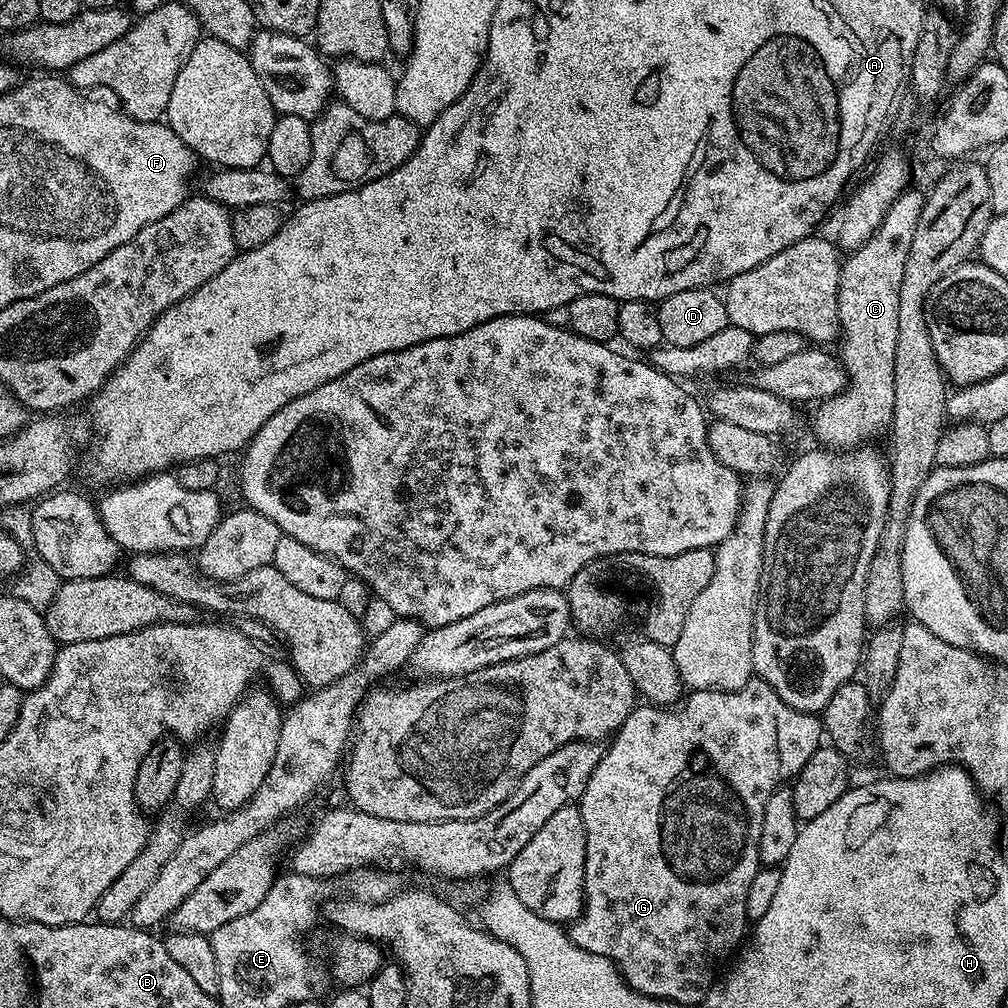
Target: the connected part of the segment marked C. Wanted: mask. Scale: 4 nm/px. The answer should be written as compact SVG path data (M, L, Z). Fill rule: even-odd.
M906 190L903 195L899 196L892 205L890 210L884 216L884 220L880 223L880 229L872 235L871 238L860 247L859 250L853 251L849 260L845 259L840 265L840 289L838 290L838 318L840 319L840 335L838 337L838 345L840 344L840 352L838 351L838 359L841 366L844 367L846 373L846 383L842 391L831 396L829 400L819 401L816 417L812 420L812 432L821 440L823 447L828 450L851 450L867 445L872 442L875 436L885 435L886 429L892 423L892 415L894 414L894 354L898 350L898 290L902 286L902 270L906 270L906 258L910 254L910 242L914 242L914 226L918 226L918 218L922 214L922 206L924 205L925 193L912 192Z

